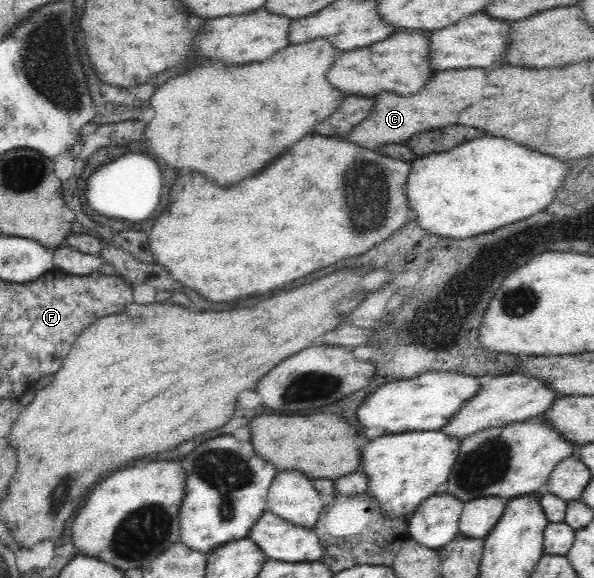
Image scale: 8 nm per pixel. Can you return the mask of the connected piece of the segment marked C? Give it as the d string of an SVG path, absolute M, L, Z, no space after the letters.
M480 68L458 69L458 72L436 72L430 82L414 96L396 96L396 94L380 94L374 100L374 110L366 120L362 120L352 132L348 132L348 140L364 146L368 150L377 150L382 144L404 144L416 132L442 128L458 122L458 114L480 98L492 98L498 94L498 88L490 86L486 80L486 72Z

